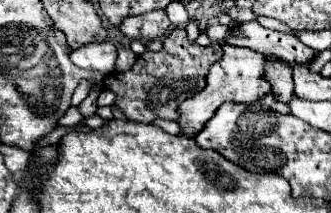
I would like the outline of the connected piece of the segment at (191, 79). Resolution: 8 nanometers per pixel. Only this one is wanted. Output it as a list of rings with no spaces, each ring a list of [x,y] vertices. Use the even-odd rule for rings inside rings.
[[[174,27],[166,39],[162,51],[144,51],[136,57],[132,69],[124,73],[110,73],[104,79],[106,89],[116,93],[116,105],[122,109],[126,119],[138,123],[152,123],[154,119],[170,119],[178,121],[178,105],[206,87],[206,75],[214,61],[222,57],[220,43],[210,43],[202,47],[198,43],[190,43],[186,31],[182,27]]]

